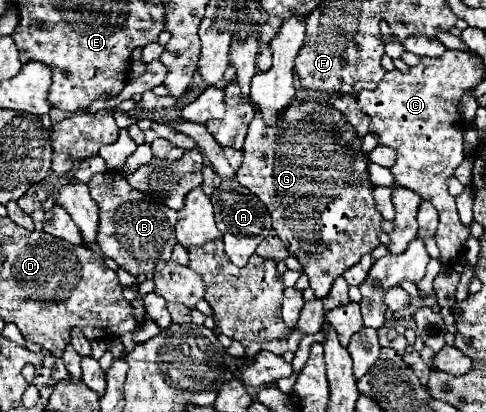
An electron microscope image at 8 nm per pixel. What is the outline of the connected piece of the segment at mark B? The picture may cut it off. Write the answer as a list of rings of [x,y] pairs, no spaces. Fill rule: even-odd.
[[[122,171],[96,173],[88,185],[90,195],[100,209],[96,243],[106,257],[114,259],[132,275],[152,273],[158,261],[170,261],[172,247],[178,243],[174,235],[178,213],[174,209],[156,203],[148,199],[142,191],[130,187],[128,177]]]

